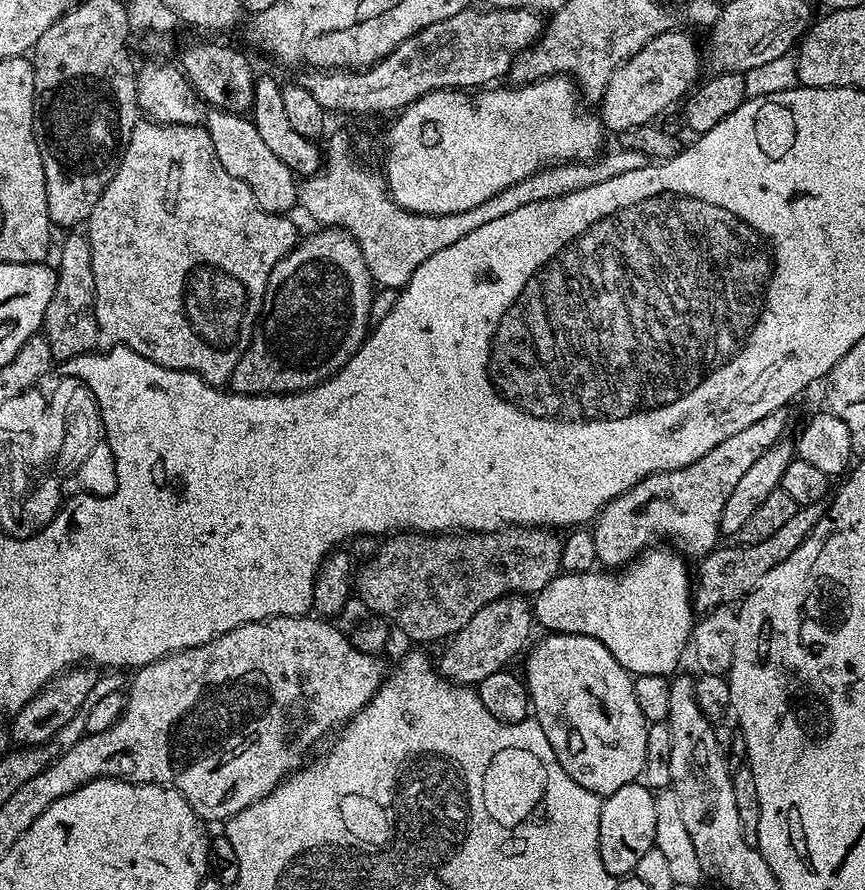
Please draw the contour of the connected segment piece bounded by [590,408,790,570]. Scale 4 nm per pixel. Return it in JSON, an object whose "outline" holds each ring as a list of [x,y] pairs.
{"outline":[[[788,408],[774,410],[766,414],[766,418],[758,418],[754,426],[738,430],[738,434],[726,438],[726,442],[718,442],[718,446],[714,446],[710,454],[702,454],[698,462],[678,470],[655,472],[611,500],[596,515],[590,528],[597,561],[605,569],[619,570],[631,564],[649,546],[663,541],[660,540],[663,536],[676,540],[675,547],[685,557],[707,556],[717,547],[719,540],[716,539],[721,539],[720,519],[730,493],[745,476],[746,470],[750,470],[770,446],[785,439],[788,414]]]}

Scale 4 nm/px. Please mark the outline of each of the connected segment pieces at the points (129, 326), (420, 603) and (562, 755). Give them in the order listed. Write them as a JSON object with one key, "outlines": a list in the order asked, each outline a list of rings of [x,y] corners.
{"outlines":[[[[151,118],[137,119],[130,134],[130,142],[126,146],[126,154],[118,166],[118,174],[110,178],[106,190],[102,190],[102,198],[94,202],[94,210],[86,221],[86,235],[94,262],[96,321],[100,340],[106,342],[105,345],[108,346],[134,350],[150,358],[150,362],[158,366],[198,374],[207,384],[227,385],[234,374],[234,366],[238,366],[242,354],[246,354],[248,343],[252,341],[252,334],[258,327],[258,317],[264,306],[266,282],[270,278],[270,270],[274,270],[274,266],[278,266],[281,258],[290,254],[290,250],[298,243],[296,224],[292,218],[288,214],[262,210],[250,186],[246,186],[246,182],[238,182],[234,174],[226,174],[222,162],[218,162],[218,154],[214,154],[214,142],[210,142],[207,128],[199,124],[158,124]]],[[[505,526],[494,532],[467,534],[421,534],[400,530],[389,535],[366,566],[355,573],[354,592],[370,611],[377,612],[377,617],[389,616],[410,639],[443,641],[466,626],[482,606],[503,596],[540,592],[542,586],[561,571],[561,558],[561,537],[548,526]]],[[[553,632],[541,637],[527,649],[528,661],[522,676],[528,685],[531,711],[542,730],[546,730],[546,738],[562,770],[578,786],[601,798],[614,794],[614,790],[622,790],[622,786],[637,783],[644,775],[649,723],[638,706],[638,698],[634,698],[632,673],[622,667],[602,642],[589,636]]]]}

